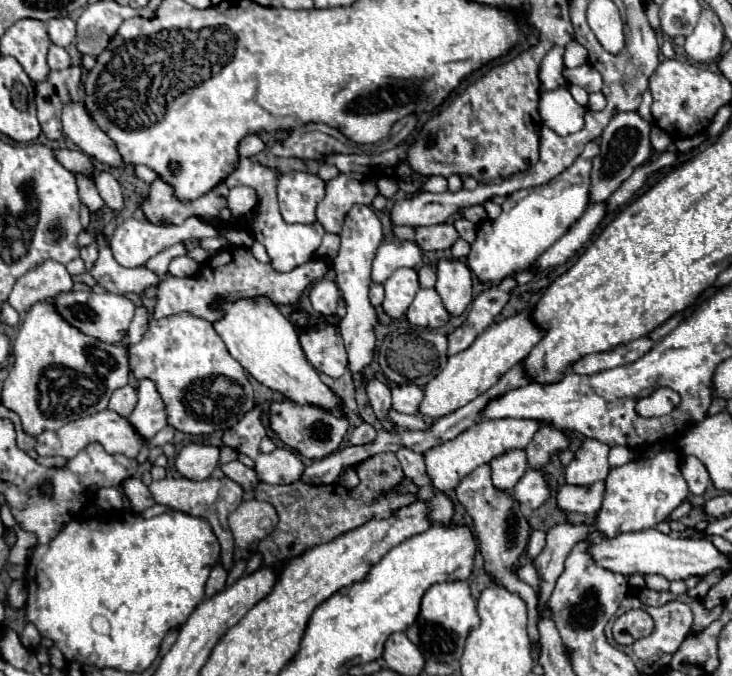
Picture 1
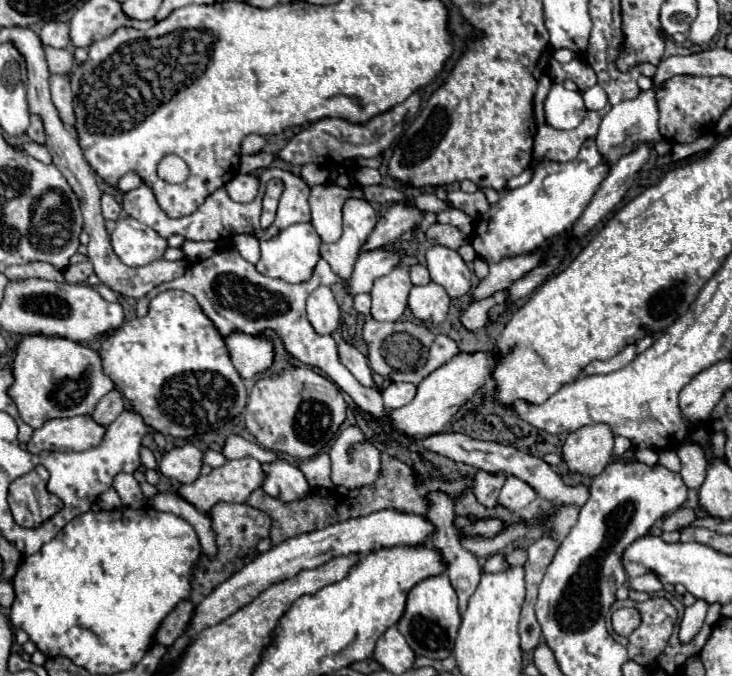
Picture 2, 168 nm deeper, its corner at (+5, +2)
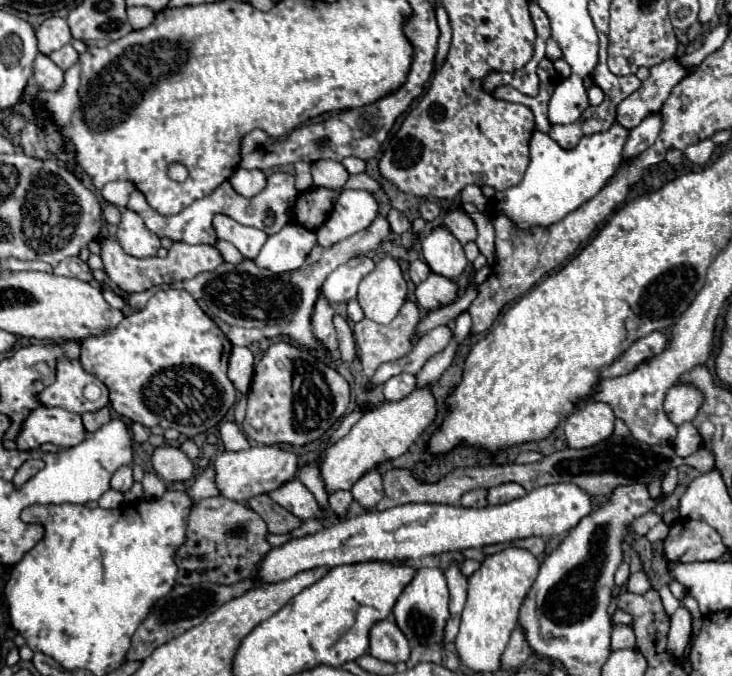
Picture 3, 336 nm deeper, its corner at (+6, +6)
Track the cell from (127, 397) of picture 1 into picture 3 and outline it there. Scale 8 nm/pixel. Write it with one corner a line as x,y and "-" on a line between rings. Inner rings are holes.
102,408
102,410
98,410
98,412
86,412
86,414
82,414
82,424
84,424
86,434
96,432
96,430
98,430
100,426
104,426
108,420
110,420
110,408

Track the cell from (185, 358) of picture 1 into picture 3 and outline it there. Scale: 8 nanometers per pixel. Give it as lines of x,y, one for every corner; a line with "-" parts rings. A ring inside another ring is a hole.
160,290
148,300
144,310
126,316
112,332
82,340
80,364
88,374
106,384
110,392
110,408
122,418
146,428
174,428
186,438
192,438
214,428
236,402
236,390
226,376
230,352
230,340
216,322
200,310
186,290

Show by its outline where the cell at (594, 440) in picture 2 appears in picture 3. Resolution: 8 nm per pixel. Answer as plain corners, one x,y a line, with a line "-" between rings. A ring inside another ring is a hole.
590,400
564,422
564,432
570,448
588,448
606,440
614,430
614,412
608,404

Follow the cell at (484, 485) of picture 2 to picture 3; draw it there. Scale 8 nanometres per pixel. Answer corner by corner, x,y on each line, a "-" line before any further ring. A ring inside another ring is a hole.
486,490
466,492
460,498
460,506
466,506
466,508
484,508
486,506

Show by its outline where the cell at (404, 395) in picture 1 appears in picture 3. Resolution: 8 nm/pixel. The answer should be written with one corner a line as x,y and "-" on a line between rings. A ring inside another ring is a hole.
398,374
398,376
392,376
392,378
384,384
384,396
386,396
388,402
402,400
402,398
406,398
414,388
416,388
416,378
414,378
412,374

